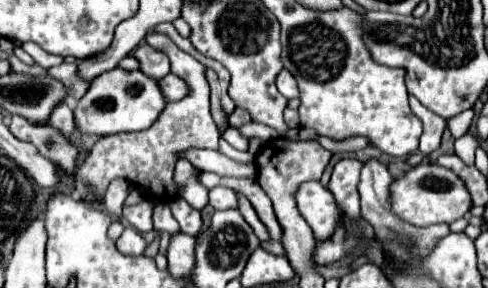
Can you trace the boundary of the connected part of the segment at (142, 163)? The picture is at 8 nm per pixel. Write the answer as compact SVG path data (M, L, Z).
M151 31L149 35L145 35L145 41L169 55L171 71L183 81L187 81L189 95L183 101L169 103L159 115L159 119L151 125L151 129L101 137L97 145L93 145L93 149L89 151L83 165L77 169L77 191L81 193L81 197L85 197L87 191L93 191L97 193L97 197L101 197L113 179L127 179L129 183L133 183L133 187L147 191L149 199L161 201L163 197L167 197L169 201L177 195L177 185L173 183L173 169L179 159L179 153L187 151L189 147L217 149L219 131L209 111L209 85L205 79L205 67L189 53L177 49L177 45L173 45L173 41L169 41L169 37L165 37L163 33Z

